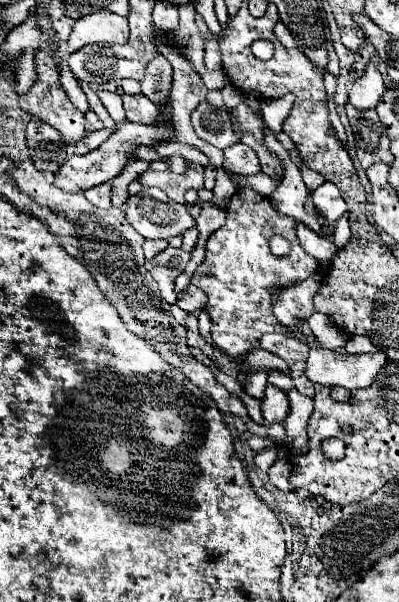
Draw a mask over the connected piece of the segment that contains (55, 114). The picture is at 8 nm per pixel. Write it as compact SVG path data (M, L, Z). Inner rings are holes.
M35 51L35 63L37 63L37 83L19 99L19 105L29 111L31 115L35 115L37 119L55 125L55 129L63 135L63 141L79 141L83 137L83 127L85 127L85 117L79 109L75 109L67 95L63 93L61 85L59 85L59 73L57 73L57 63L55 57L51 55L51 51Z

